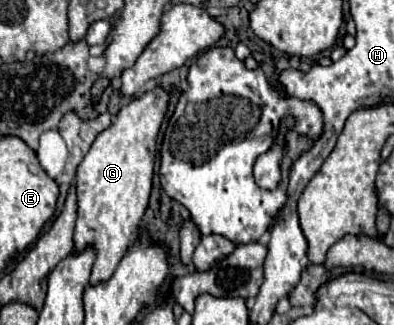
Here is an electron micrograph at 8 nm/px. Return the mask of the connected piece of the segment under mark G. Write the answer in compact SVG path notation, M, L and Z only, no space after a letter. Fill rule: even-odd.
M160 87L146 91L136 101L124 105L114 123L102 131L84 155L76 175L78 219L74 231L74 253L84 251L88 245L96 251L96 261L90 275L90 285L108 281L126 255L132 235L148 207L152 189L156 139L162 119L168 109L168 93Z

